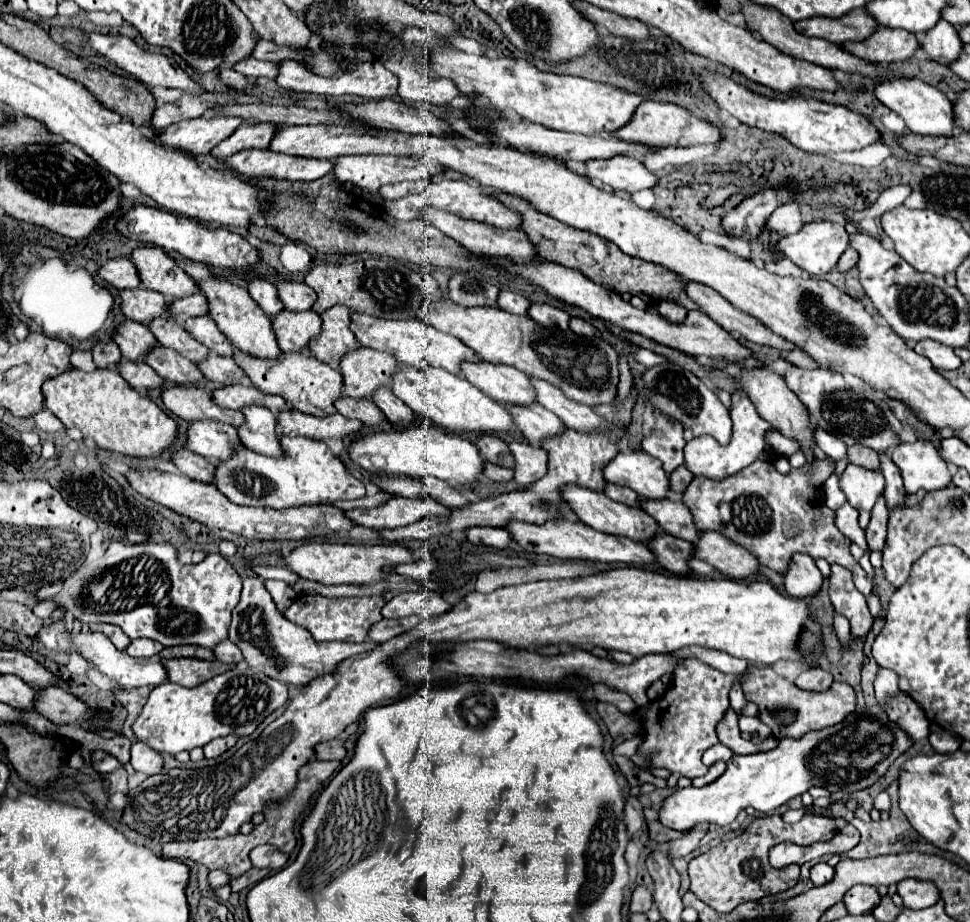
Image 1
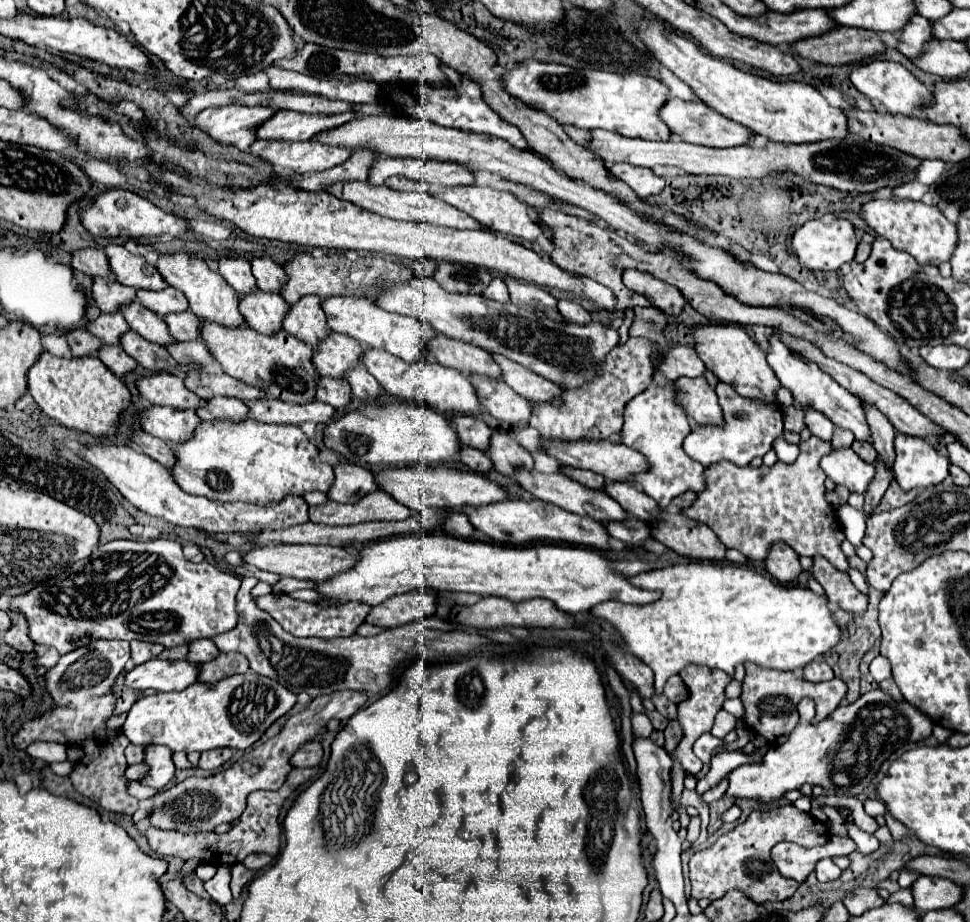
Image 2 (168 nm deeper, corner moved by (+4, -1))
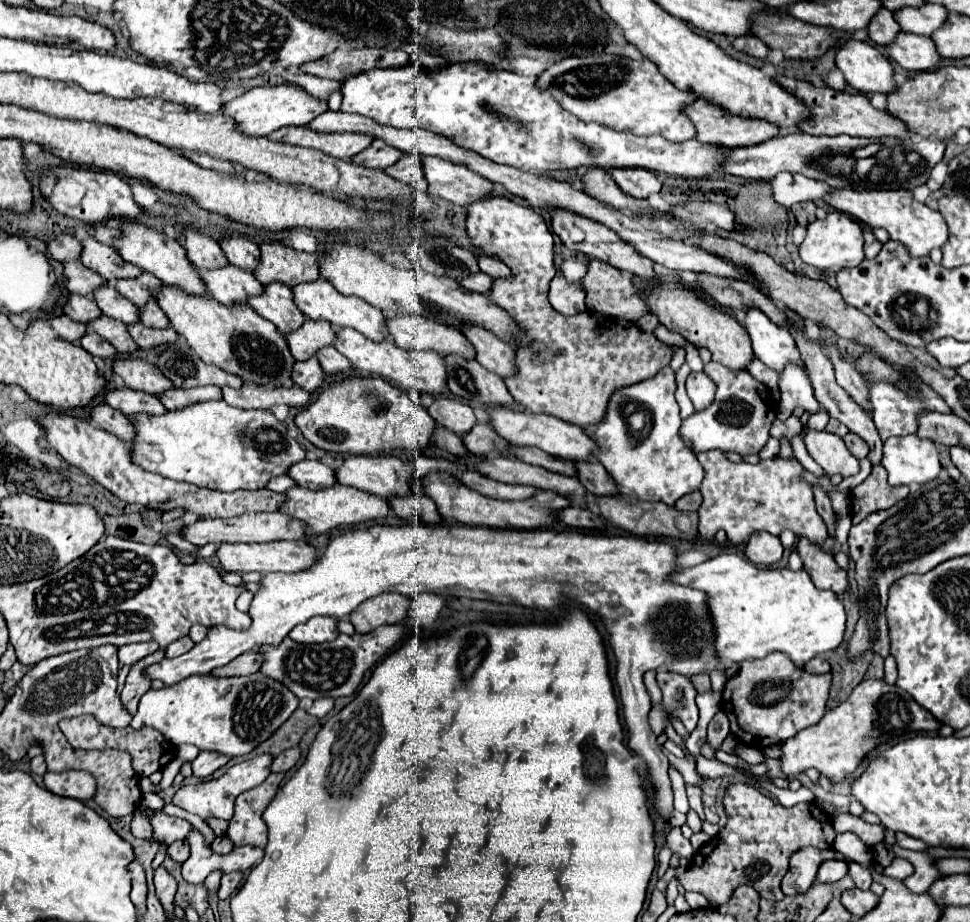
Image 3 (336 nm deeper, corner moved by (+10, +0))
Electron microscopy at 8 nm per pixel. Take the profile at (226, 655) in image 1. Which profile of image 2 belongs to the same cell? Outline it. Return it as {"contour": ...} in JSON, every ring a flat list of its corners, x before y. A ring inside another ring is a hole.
{"contour":[[199,639,189,645,187,659,191,663,207,663,207,661,213,661,217,655,219,655,219,649,213,645,211,639]]}

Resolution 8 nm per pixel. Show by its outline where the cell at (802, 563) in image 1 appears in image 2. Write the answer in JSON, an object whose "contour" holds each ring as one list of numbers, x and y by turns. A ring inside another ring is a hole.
{"contour":[[781,541,771,545,765,557,765,569,781,583,791,583,801,573,797,553,789,545,783,545]]}

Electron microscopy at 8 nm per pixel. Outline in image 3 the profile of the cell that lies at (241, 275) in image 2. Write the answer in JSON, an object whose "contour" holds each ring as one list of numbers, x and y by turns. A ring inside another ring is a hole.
{"contour":[[197,230,185,232,183,246,187,250,189,260,197,266,197,270,215,270,215,268,229,266,229,260,225,258,221,246,213,238,209,238]]}

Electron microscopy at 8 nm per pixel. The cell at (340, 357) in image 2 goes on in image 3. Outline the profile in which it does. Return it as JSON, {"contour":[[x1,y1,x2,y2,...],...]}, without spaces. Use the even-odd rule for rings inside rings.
{"contour":[[307,320,303,328,285,336,295,360,309,360,321,348,335,342,335,330,325,320]]}

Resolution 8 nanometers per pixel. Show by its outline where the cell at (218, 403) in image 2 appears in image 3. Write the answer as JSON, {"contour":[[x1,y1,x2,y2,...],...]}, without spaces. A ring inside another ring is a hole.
{"contour":[[201,386,201,388,173,388,165,394,159,396,159,400,163,400,167,410,181,410,187,408,191,404,199,404,199,402,207,402,207,400,221,400,221,388,217,386]]}

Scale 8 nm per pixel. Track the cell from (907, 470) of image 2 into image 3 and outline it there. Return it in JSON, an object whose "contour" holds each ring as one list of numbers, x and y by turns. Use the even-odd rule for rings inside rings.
{"contour":[[915,434,889,438,883,446,881,464,889,472,891,486,909,486,913,482,925,484,935,480,941,472,935,444]]}

